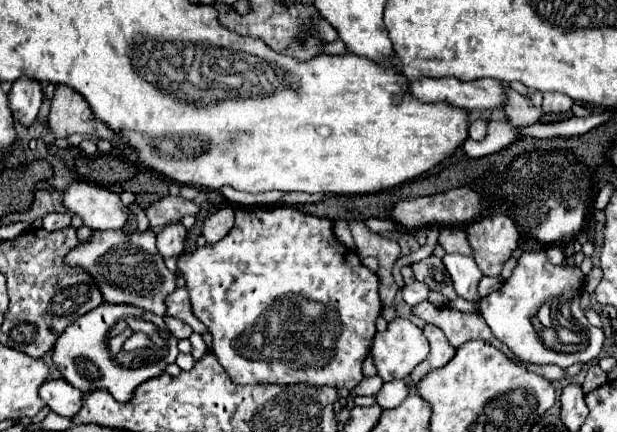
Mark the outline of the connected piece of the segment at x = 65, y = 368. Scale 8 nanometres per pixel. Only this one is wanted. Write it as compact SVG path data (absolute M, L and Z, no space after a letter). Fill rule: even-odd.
M102 303L100 307L88 311L80 319L76 319L76 323L72 323L60 335L60 339L52 347L52 361L54 361L54 365L58 367L58 371L62 373L62 377L70 385L74 385L80 391L108 389L114 395L114 399L118 399L118 401L124 403L124 401L128 401L132 397L132 391L140 383L144 383L144 381L148 381L148 379L164 373L164 367L168 363L174 363L176 361L176 357L180 353L178 347L176 347L176 337L174 337L174 351L152 351L152 349L148 351L146 349L142 353L142 349L140 349L138 351L138 361L122 361L116 355L112 355L110 349L108 349L108 341L106 341L108 339L108 331L120 319L126 319L126 317L144 317L144 319L152 321L154 325L158 325L160 331L166 331L166 325L164 325L164 321L160 317L158 317L158 323L156 323L156 317L154 315L150 315L150 313L146 313L146 311L138 309L138 307ZM78 361L80 361L80 371L78 371Z

